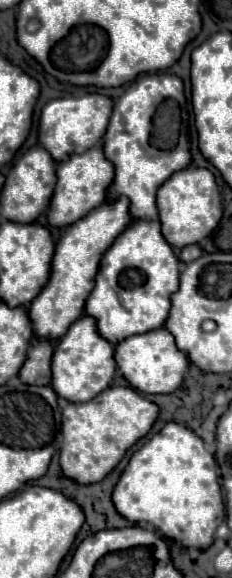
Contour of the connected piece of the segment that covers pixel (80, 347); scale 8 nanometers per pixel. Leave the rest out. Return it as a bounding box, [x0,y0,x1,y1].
[51,315,115,403]

